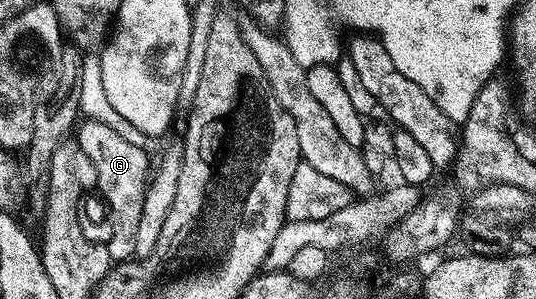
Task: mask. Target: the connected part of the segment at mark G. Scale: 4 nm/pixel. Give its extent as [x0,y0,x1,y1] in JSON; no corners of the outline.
[77,119,149,261]

